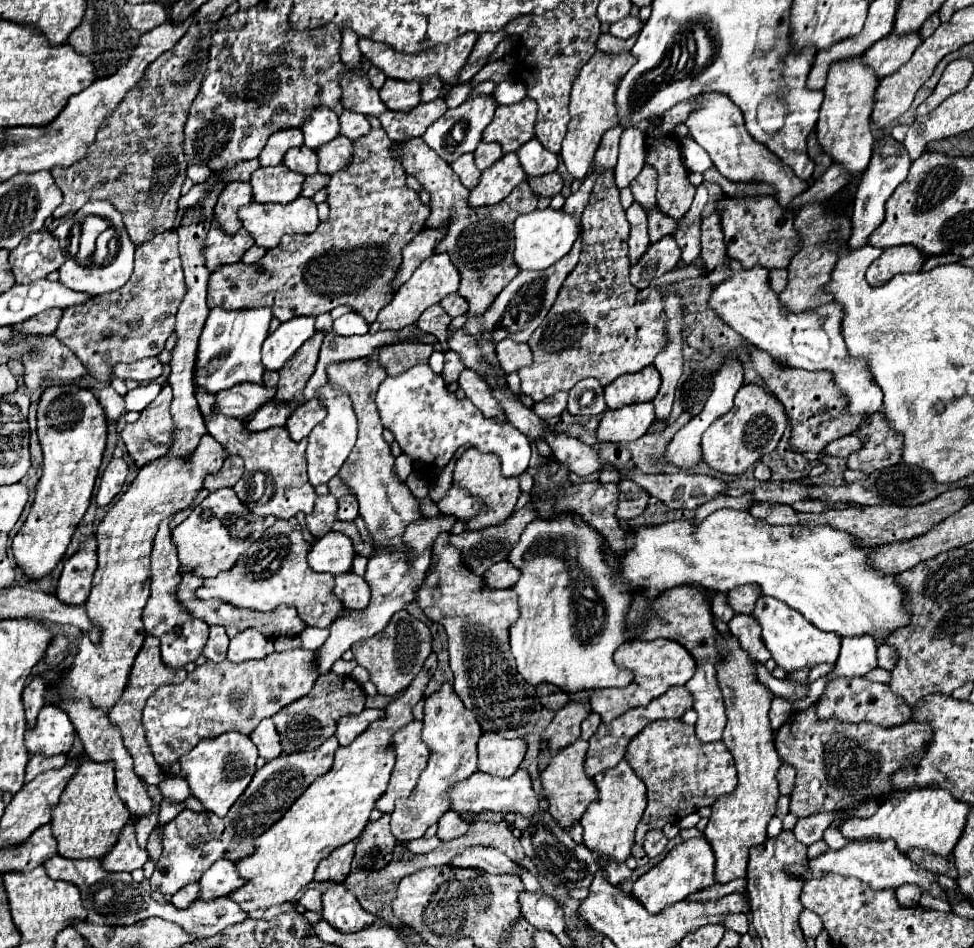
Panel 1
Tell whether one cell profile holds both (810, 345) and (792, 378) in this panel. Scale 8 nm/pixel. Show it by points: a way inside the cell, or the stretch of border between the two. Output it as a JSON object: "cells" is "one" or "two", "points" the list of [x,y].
{"cells":"two","points":[[762,351],[767,351],[780,363],[794,369],[831,371],[836,382]]}

